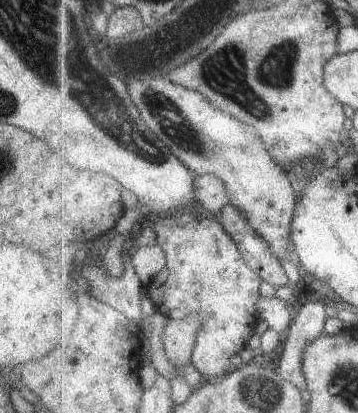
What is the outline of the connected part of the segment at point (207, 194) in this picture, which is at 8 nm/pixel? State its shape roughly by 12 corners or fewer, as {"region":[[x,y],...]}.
{"region":[[212,174],[199,176],[200,207],[219,217],[231,204],[228,186]]}

